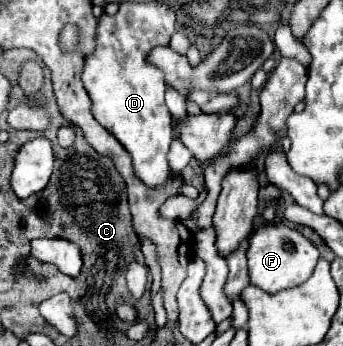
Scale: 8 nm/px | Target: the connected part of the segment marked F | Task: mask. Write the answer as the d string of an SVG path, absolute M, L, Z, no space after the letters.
M264 225L256 229L250 237L250 247L246 255L248 255L250 283L268 293L278 293L282 289L290 289L304 283L312 275L320 259L318 249L300 231L288 225Z

